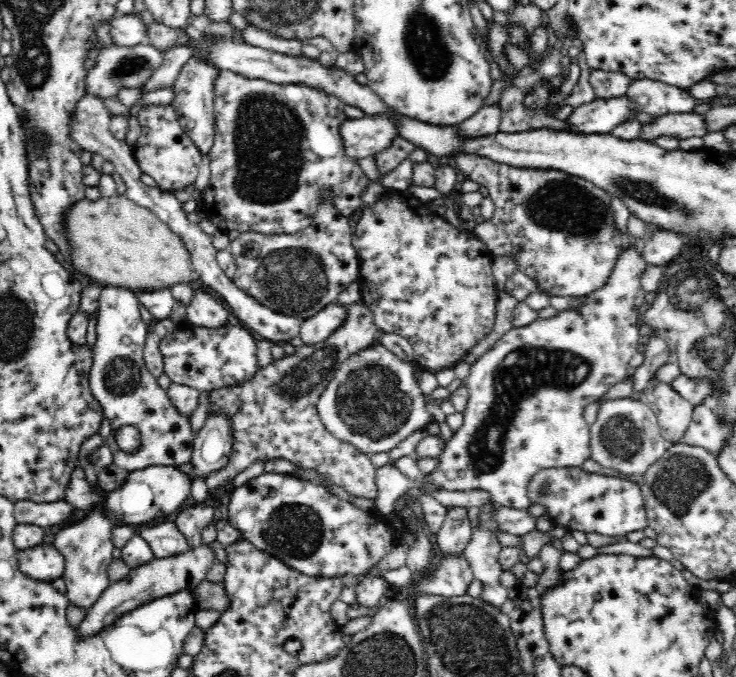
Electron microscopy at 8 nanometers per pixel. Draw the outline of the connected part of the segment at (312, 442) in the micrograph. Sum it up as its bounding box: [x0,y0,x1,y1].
[207,301,380,499]

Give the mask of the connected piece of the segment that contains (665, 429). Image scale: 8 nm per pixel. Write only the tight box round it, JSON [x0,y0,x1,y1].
[639,380,694,448]

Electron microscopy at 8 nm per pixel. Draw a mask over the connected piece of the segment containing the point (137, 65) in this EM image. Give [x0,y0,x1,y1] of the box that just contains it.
[86,44,164,100]

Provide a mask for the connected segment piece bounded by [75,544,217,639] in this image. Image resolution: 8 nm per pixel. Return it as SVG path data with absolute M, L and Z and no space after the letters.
M202 544L182 555L155 558L147 564L132 569L127 578L115 581L106 588L106 591L100 595L100 599L87 611L84 621L79 625L75 635L78 635L78 639L83 639L84 637L89 639L94 635L101 634L102 631L120 619L122 614L134 610L134 608L140 607L142 604L183 589L192 592L206 580L208 568L216 563L217 555L215 550L210 545Z

